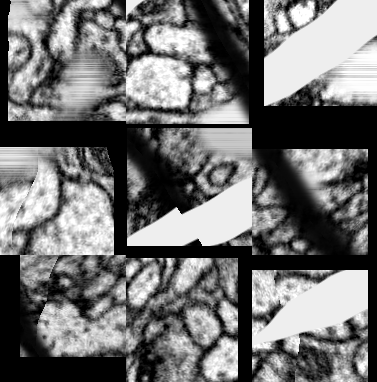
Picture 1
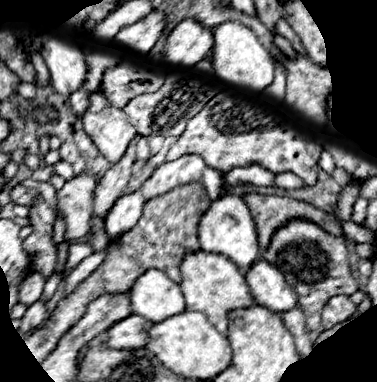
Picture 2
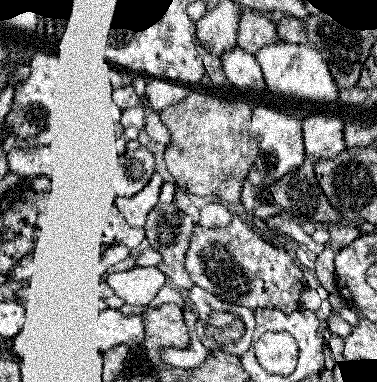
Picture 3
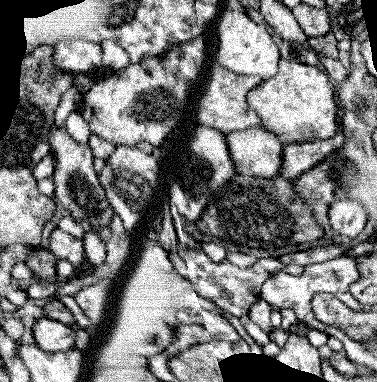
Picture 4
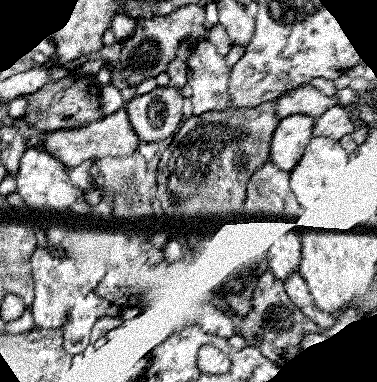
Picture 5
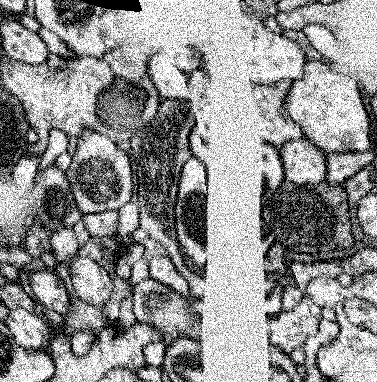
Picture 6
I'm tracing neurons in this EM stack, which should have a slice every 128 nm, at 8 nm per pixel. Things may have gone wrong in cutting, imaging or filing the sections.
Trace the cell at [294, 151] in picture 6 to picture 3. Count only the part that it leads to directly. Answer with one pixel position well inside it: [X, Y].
[324, 135]

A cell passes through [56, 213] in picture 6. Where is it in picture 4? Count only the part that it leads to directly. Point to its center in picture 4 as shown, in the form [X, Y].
[78, 187]

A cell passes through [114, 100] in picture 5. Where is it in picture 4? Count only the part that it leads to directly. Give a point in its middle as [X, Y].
[95, 245]

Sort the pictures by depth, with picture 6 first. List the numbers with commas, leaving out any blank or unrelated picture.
6, 4, 5, 3, 2, 1

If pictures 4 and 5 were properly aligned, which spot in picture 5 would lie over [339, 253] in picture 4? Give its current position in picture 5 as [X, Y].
[223, 342]

